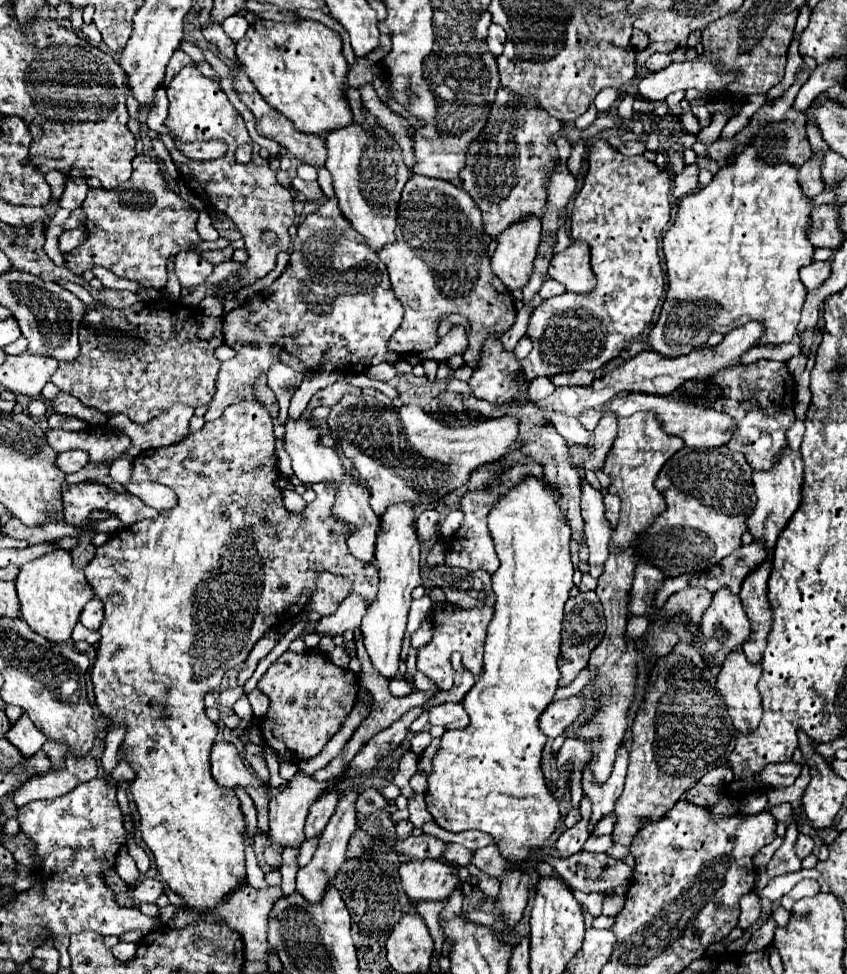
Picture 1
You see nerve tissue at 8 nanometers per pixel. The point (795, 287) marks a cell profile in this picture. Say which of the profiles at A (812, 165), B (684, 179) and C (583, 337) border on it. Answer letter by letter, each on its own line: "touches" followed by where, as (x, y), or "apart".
A: touches (800, 185)
B: touches (689, 193)
C: touches (661, 236)

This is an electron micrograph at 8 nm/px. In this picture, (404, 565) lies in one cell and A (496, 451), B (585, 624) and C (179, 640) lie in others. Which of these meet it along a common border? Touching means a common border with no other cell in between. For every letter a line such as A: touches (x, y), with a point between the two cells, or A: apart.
A: touches (397, 504)
B: apart
C: touches (378, 583)

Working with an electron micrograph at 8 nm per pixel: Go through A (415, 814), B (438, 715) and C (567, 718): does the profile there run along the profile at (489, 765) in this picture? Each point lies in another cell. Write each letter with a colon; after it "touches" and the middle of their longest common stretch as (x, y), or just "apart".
A: touches (427, 807)
B: touches (468, 717)
C: touches (540, 717)

